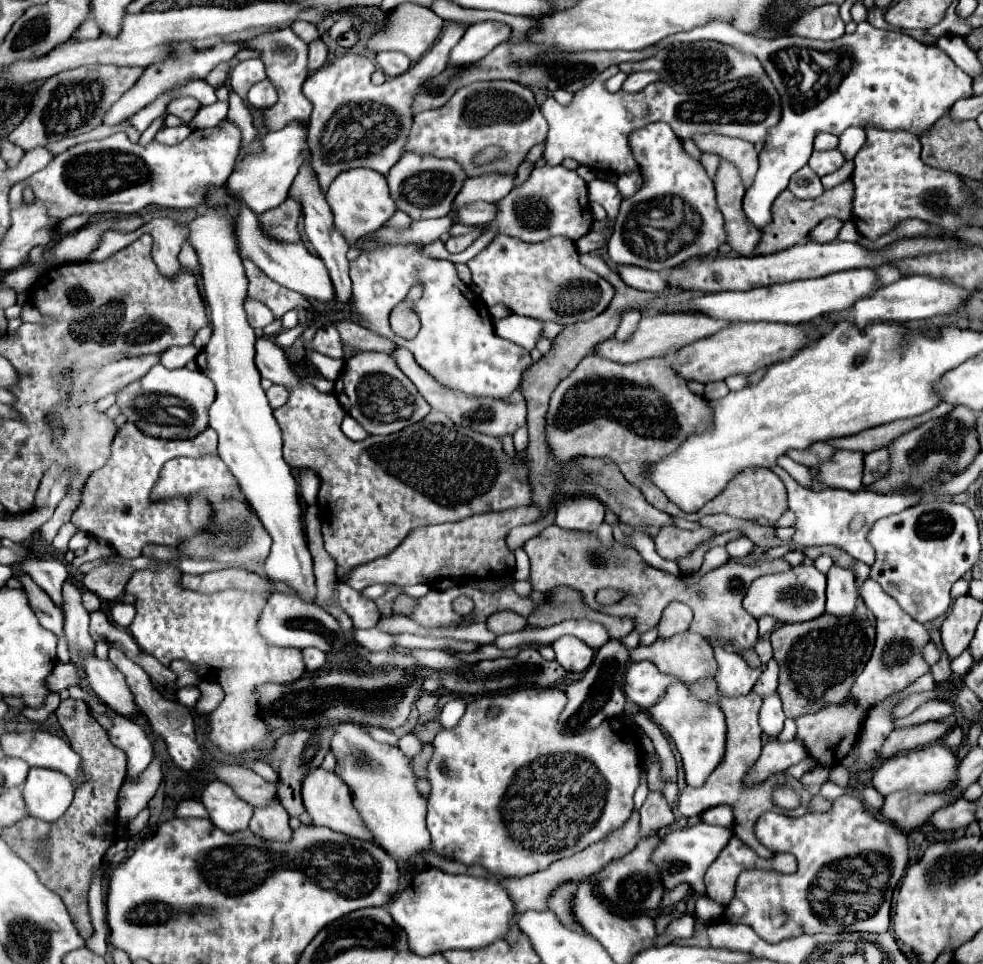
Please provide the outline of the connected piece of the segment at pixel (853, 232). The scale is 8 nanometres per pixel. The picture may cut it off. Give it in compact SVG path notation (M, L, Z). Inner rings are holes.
M849 220L844 223L838 235L838 239L848 242L859 242L859 240L861 240L861 234L857 232L857 226L855 226L854 221Z

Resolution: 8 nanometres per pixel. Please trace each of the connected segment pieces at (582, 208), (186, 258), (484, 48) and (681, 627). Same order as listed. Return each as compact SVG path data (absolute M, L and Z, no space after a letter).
M563 166L533 168L525 184L521 188L513 188L497 206L499 212L487 226L501 234L521 238L523 242L543 242L551 236L579 240L593 224L585 180L575 170L567 170Z
M189 242L183 244L183 248L181 248L181 252L179 252L179 262L181 262L181 266L183 266L187 272L197 274L199 262L197 262L197 254L195 254L195 250L193 250L193 246L191 246Z
M485 20L485 22L471 24L467 28L465 36L459 40L459 44L451 50L449 66L479 62L497 44L505 42L511 36L511 32L513 32L511 26L495 22L495 20Z
M671 602L661 616L661 622L657 626L657 634L659 638L671 638L675 634L681 634L689 628L693 618L693 612L689 606L681 604L681 602Z

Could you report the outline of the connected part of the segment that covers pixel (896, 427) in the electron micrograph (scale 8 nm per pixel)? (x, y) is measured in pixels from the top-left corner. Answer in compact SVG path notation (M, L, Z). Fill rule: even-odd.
M941 402L937 408L933 408L931 412L925 412L917 418L905 418L905 420L897 420L897 422L889 422L889 424L881 424L877 428L867 428L865 432L853 434L853 436L845 436L841 440L829 440L829 444L833 444L835 450L853 450L853 452L873 452L879 448L887 448L897 436L925 424L927 420L945 416L949 410L953 410L953 406L949 402Z

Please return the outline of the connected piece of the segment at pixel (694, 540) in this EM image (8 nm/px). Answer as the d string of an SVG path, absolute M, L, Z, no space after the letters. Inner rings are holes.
M667 526L659 530L654 538L657 553L665 559L677 560L689 556L695 548L713 538L715 532L711 528L697 530L680 529L677 526Z

